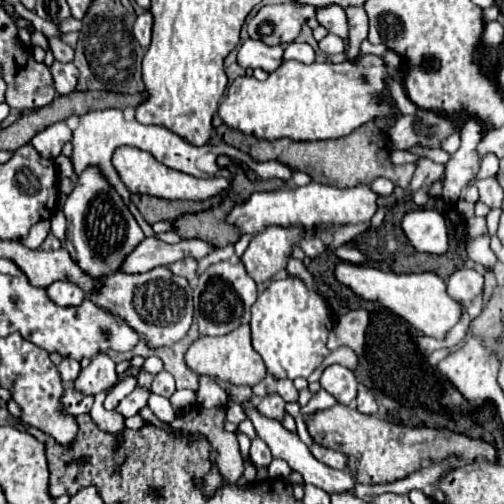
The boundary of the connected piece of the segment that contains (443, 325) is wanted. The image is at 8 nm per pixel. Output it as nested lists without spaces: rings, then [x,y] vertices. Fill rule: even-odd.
[[[337,263],[335,277],[343,285],[347,285],[355,295],[375,301],[381,307],[393,311],[395,315],[403,317],[407,323],[411,323],[419,333],[445,339],[449,329],[459,321],[461,305],[459,301],[453,301],[447,295],[445,281],[435,273],[393,273],[393,271],[381,271],[375,267],[363,267],[363,265],[351,265],[351,263]]]

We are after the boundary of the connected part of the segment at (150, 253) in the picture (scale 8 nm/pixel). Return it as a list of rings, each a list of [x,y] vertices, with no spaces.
[[[147,237],[143,239],[135,251],[125,259],[123,263],[123,271],[127,273],[145,273],[153,267],[159,265],[171,265],[179,259],[185,257],[193,257],[193,259],[203,259],[205,255],[209,255],[215,247],[207,241],[201,239],[183,239],[179,243],[163,243],[155,237]]]

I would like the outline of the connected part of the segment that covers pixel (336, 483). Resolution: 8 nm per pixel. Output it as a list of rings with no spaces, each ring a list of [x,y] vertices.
[[[253,399],[253,401],[245,403],[245,405],[243,405],[243,409],[245,409],[247,417],[253,421],[253,425],[255,425],[255,429],[257,429],[257,435],[259,435],[259,437],[269,445],[269,449],[271,449],[271,453],[273,453],[273,457],[285,459],[293,471],[301,473],[301,477],[303,477],[303,481],[305,481],[305,483],[317,485],[317,487],[321,487],[321,489],[323,489],[325,493],[329,493],[329,495],[351,493],[351,491],[355,489],[355,481],[351,479],[351,475],[349,475],[347,471],[337,471],[337,469],[331,469],[331,467],[327,467],[327,465],[319,463],[319,461],[311,455],[311,451],[307,449],[307,445],[305,445],[305,443],[295,435],[295,433],[289,433],[281,423],[277,423],[277,421],[273,421],[273,419],[265,419],[265,417],[261,417],[261,415],[255,411],[255,403],[257,403],[257,401]]]

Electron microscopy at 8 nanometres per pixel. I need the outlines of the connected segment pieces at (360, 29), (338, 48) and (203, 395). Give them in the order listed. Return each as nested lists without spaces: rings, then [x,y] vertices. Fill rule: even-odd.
[[[347,7],[349,21],[349,39],[347,39],[347,57],[355,59],[359,55],[359,45],[367,39],[367,13],[363,7]]]
[[[327,35],[325,39],[321,39],[319,41],[319,49],[323,51],[323,53],[327,53],[327,55],[333,55],[333,53],[343,53],[345,51],[345,43],[343,43],[343,39],[341,37],[337,37],[337,35]]]
[[[209,376],[199,378],[197,391],[198,405],[205,408],[225,406],[228,402],[227,393],[219,386],[217,381]]]

